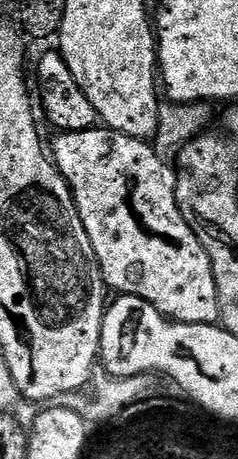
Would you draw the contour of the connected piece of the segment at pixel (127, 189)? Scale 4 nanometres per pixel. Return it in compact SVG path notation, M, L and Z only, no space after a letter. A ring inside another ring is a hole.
M109 128L60 132L55 136L57 138L50 142L50 157L72 189L82 224L86 224L86 236L90 236L90 244L94 244L105 287L109 291L117 290L115 293L120 296L129 294L146 300L174 322L204 326L219 323L220 305L210 256L206 256L206 248L202 248L178 208L176 171L164 163L167 161L156 153L155 145Z

